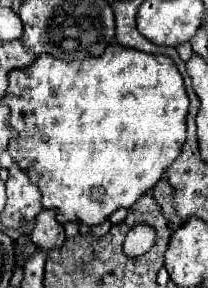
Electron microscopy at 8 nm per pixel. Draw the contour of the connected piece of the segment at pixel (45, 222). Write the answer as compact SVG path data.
M42 210L36 222L38 224L32 230L32 240L38 244L38 248L50 250L64 242L64 226L56 220L56 210Z

